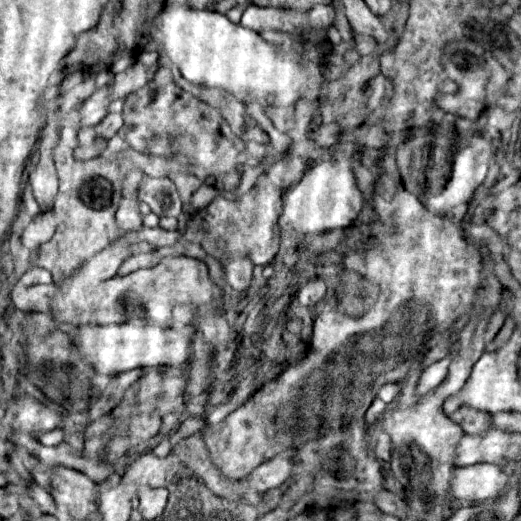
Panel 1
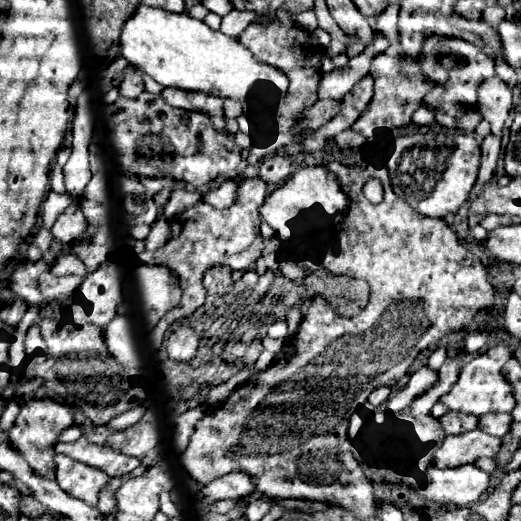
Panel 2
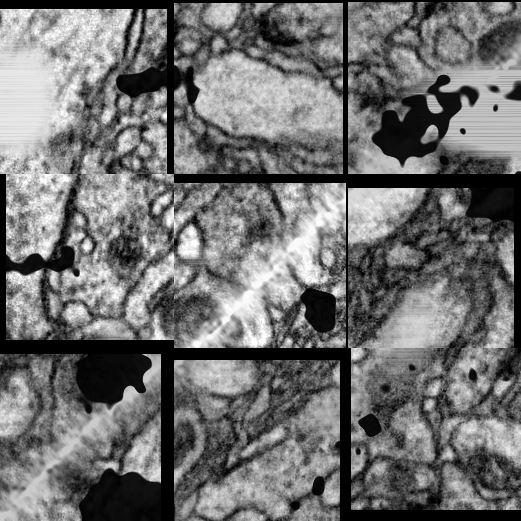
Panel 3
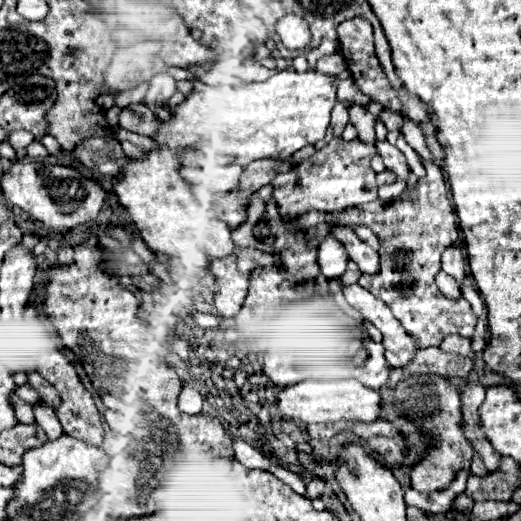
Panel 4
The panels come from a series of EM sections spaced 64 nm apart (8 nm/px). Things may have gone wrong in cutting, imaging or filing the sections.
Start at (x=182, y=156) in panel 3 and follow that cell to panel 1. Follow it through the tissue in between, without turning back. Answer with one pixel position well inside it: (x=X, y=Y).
(x=163, y=122)

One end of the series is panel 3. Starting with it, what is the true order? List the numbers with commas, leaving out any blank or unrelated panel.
3, 4, 1, 2

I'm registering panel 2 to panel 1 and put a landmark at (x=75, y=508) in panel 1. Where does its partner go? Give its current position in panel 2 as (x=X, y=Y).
(x=91, y=504)

